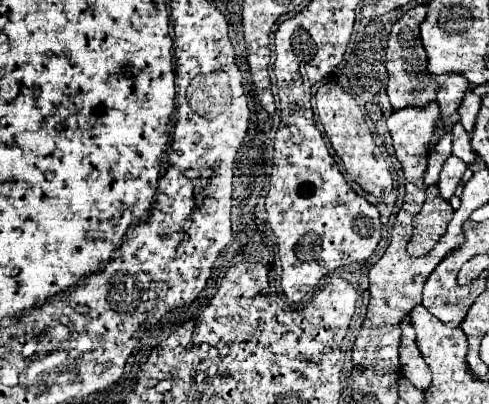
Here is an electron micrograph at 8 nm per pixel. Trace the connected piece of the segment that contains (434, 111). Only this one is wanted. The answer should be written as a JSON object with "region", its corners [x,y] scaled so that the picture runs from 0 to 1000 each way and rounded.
{"region":[[[879,252],[867,272],[859,272],[859,267],[826,267],[826,272],[802,277],[802,287],[793,292],[793,327],[802,337],[810,386],[814,386],[818,406],[822,406],[822,421],[826,421],[826,436],[830,436],[830,500],[851,505],[855,475],[863,475],[867,421],[871,421],[871,406],[875,406],[875,381],[879,381],[879,347],[883,347],[883,332],[892,327],[900,302],[908,312],[937,302],[937,277],[928,287],[900,292],[896,257]]]}

